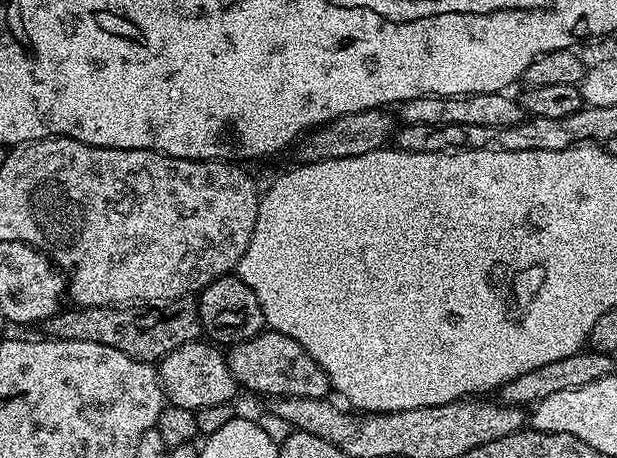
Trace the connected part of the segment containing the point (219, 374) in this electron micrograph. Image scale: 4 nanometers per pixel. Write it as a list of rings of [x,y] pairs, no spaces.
[[[197,340],[182,344],[177,350],[160,359],[158,373],[165,399],[173,406],[192,411],[201,410],[210,404],[231,403],[236,390],[238,391],[238,383],[230,372],[227,357],[219,352],[221,353],[215,345]]]

